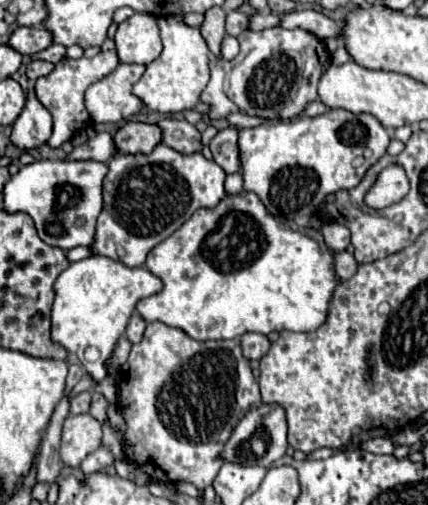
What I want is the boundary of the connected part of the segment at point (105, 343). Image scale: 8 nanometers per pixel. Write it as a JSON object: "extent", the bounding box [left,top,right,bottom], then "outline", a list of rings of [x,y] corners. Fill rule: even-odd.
{"extent":[51,255,161,381],"outline":[[[91,255],[87,259],[71,263],[55,281],[55,301],[51,309],[51,339],[77,355],[81,365],[95,381],[107,377],[105,361],[113,353],[117,339],[125,333],[127,321],[139,299],[159,293],[161,279],[145,267],[127,267],[103,255]],[[89,349],[97,351],[97,359],[91,359]]]}

